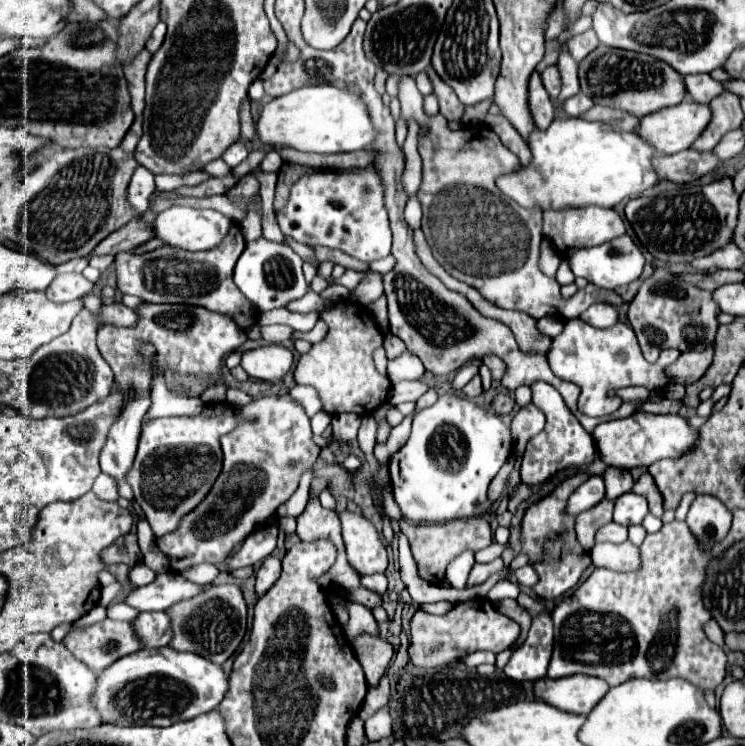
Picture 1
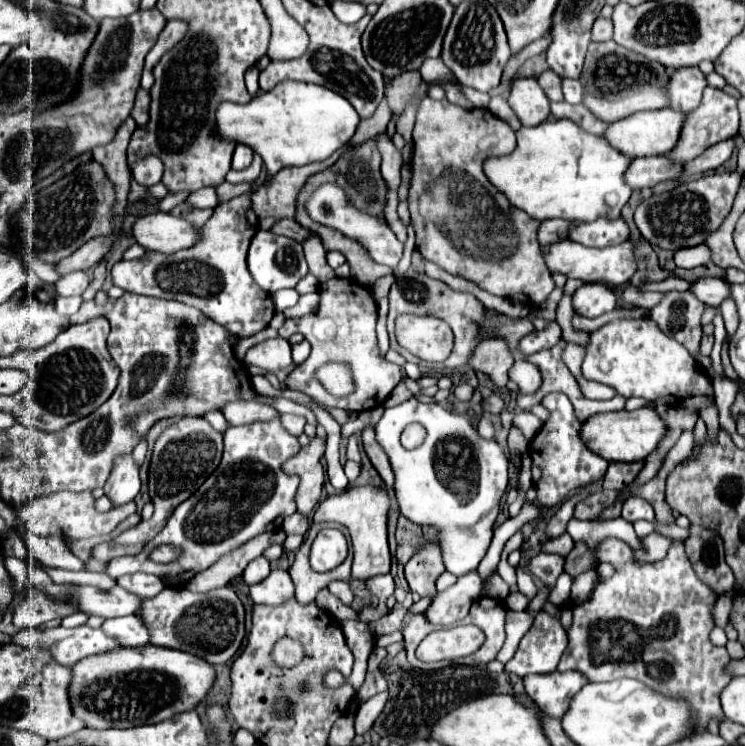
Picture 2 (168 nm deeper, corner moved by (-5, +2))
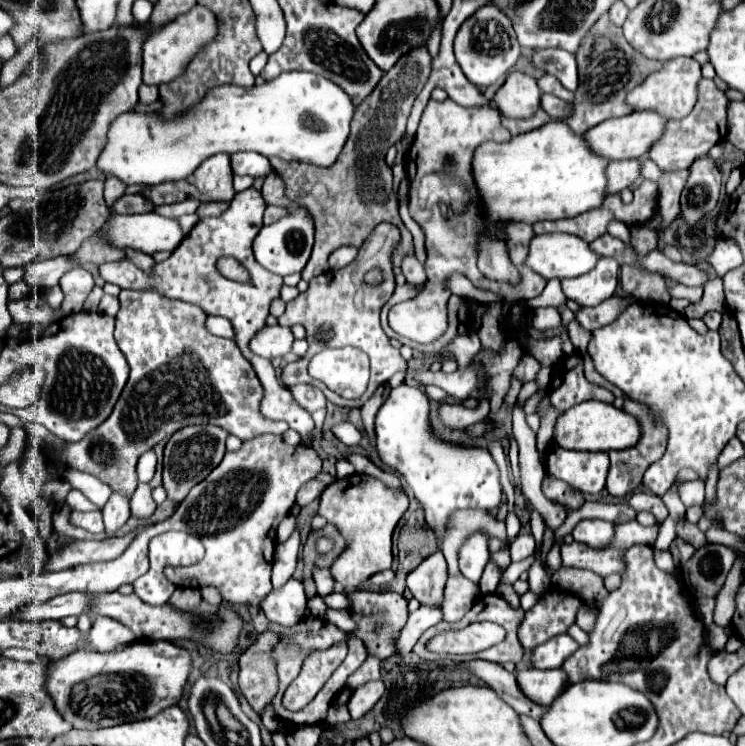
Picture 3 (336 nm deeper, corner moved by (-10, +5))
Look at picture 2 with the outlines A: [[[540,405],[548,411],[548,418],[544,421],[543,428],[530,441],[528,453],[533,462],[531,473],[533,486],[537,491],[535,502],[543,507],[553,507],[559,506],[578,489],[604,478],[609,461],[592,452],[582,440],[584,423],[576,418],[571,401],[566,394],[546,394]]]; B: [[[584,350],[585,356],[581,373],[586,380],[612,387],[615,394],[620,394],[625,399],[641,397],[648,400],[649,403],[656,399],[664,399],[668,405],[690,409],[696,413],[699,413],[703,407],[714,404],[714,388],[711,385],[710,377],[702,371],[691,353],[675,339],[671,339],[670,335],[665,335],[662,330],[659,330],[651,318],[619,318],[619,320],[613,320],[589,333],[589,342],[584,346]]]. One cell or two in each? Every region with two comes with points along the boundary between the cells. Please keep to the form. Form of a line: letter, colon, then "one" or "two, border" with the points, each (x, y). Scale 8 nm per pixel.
A: one
B: one

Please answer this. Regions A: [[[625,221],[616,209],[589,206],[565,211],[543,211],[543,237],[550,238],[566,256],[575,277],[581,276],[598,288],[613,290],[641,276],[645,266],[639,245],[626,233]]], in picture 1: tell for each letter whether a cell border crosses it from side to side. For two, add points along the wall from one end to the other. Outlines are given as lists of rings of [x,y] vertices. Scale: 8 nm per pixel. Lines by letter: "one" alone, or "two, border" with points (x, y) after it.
A: two, border (625, 233), (597, 245), (581, 247), (566, 256)

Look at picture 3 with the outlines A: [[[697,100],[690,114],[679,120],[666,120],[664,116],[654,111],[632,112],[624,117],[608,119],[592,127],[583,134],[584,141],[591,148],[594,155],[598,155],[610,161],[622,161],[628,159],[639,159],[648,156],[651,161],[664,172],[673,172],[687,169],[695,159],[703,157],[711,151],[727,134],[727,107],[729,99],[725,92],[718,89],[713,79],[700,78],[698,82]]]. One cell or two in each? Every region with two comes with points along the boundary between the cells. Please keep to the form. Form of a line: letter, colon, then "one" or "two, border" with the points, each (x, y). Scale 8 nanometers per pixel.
A: two, border (667, 120), (662, 134), (649, 147), (647, 155)

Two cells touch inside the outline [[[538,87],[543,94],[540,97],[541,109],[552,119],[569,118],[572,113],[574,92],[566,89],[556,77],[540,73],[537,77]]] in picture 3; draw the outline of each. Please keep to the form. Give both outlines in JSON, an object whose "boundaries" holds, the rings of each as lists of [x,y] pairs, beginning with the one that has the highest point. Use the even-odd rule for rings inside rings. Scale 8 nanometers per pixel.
{"boundaries":[[[[540,73],[537,77],[537,82],[542,94],[549,93],[567,103],[573,103],[574,92],[566,89],[553,75]]],[[[544,93],[540,97],[540,106],[541,109],[544,109],[545,113],[552,116],[552,119],[569,118],[573,110],[571,103],[567,103],[549,93]]]]}

